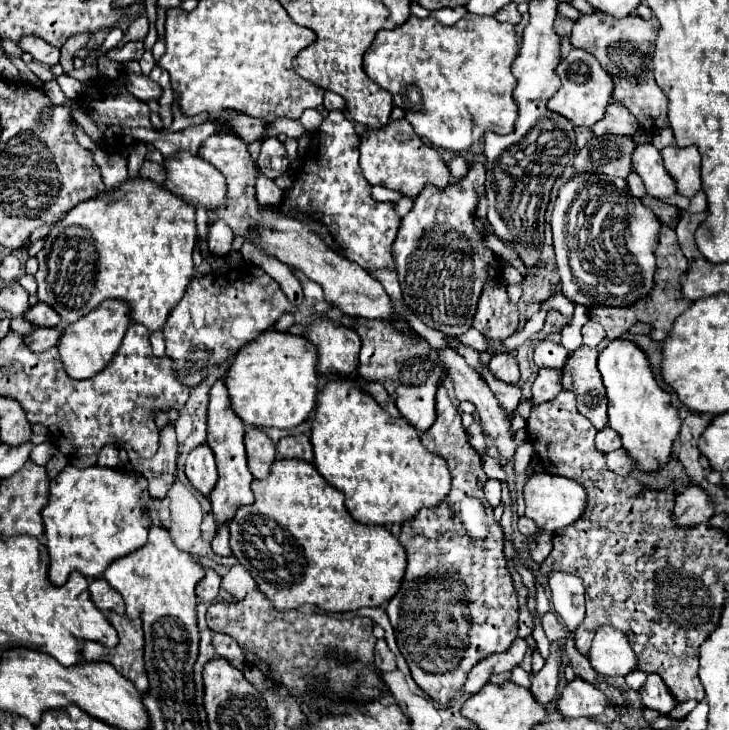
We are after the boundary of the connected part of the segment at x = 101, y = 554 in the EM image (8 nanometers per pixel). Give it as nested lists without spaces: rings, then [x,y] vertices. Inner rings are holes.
[[[67,466],[51,480],[49,502],[41,510],[49,550],[49,580],[61,586],[71,572],[101,578],[113,560],[141,548],[151,528],[149,514],[145,514],[149,500],[151,496],[147,494],[147,480],[143,476],[117,468],[91,466],[81,470]]]

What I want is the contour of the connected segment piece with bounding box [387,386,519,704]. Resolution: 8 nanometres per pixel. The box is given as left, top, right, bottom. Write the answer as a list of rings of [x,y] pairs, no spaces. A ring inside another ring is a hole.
[[[443,386],[437,392],[437,420],[433,422],[429,430],[421,434],[421,442],[425,448],[445,458],[453,482],[451,482],[451,492],[445,496],[445,500],[437,508],[421,508],[421,512],[417,512],[413,520],[407,520],[401,526],[399,542],[403,544],[407,552],[407,572],[405,572],[399,592],[387,604],[387,616],[395,628],[397,646],[401,654],[405,656],[411,668],[411,676],[417,682],[417,686],[435,702],[447,704],[451,698],[459,696],[469,670],[477,662],[481,662],[483,658],[491,654],[509,650],[519,630],[519,624],[517,624],[519,602],[517,602],[511,574],[507,570],[507,560],[503,556],[503,530],[493,520],[493,510],[483,496],[483,486],[487,482],[487,476],[481,466],[481,456],[469,444],[467,434],[461,426],[459,410],[451,404],[447,390]],[[467,496],[481,500],[481,504],[485,506],[485,512],[489,516],[485,538],[471,538],[461,524],[457,504]]]

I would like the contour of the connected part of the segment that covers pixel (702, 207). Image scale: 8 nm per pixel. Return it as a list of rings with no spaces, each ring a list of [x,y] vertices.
[[[700,190],[695,196],[690,199],[690,206],[687,210],[680,210],[683,214],[685,212],[689,214],[695,214],[703,212],[707,209],[707,200],[703,190]]]

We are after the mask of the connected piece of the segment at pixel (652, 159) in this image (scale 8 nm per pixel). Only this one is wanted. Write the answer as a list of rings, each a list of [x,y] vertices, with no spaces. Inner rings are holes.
[[[639,144],[633,150],[633,168],[641,176],[649,196],[663,198],[677,192],[675,182],[663,168],[661,154],[653,144]]]

